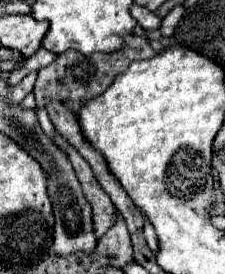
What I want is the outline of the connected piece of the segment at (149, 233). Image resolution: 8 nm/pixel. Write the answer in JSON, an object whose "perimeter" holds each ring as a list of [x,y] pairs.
{"perimeter":[[[145,221],[144,230],[143,230],[144,238],[147,242],[147,245],[152,250],[154,254],[156,254],[158,250],[158,240],[155,234],[155,230],[153,229],[152,224],[149,221]]]}

